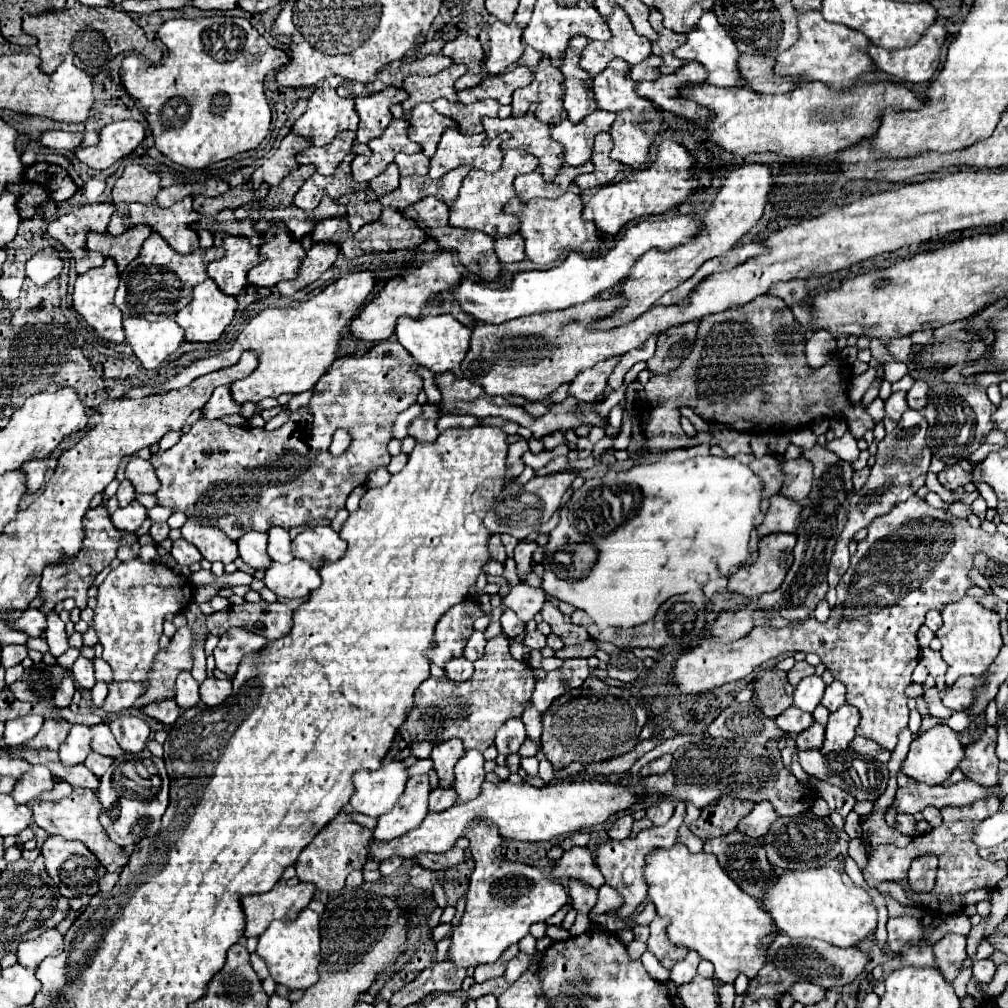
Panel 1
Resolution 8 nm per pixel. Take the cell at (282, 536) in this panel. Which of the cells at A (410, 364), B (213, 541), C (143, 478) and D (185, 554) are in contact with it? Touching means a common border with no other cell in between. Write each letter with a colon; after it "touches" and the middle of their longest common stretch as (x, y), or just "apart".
A: touches (278, 526)
B: apart
C: apart
D: apart

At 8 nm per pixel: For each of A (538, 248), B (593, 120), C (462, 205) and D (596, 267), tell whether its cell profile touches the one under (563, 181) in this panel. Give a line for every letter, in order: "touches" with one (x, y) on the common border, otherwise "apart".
A: touches (542, 197)
B: touches (578, 165)
C: touches (520, 175)
D: apart

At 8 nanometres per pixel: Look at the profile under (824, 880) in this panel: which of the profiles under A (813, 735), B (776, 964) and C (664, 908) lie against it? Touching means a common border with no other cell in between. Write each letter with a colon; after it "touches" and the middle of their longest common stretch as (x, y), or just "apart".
A: apart
B: touches (817, 939)
C: touches (769, 915)

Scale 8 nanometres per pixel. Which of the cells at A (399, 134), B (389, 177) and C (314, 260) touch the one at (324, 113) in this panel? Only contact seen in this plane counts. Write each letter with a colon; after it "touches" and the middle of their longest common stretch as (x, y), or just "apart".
A: apart
B: apart
C: apart

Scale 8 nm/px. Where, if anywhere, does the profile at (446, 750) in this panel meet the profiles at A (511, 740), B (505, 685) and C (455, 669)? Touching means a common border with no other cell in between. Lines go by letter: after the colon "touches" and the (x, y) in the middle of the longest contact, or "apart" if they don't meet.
A: apart
B: touches (452, 739)
C: apart

